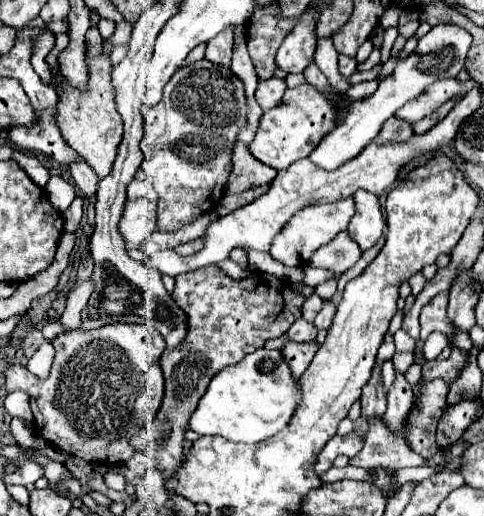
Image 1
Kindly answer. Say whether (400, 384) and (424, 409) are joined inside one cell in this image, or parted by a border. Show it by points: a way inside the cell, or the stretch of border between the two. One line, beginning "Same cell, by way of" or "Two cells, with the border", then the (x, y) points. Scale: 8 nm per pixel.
Two cells, with the border (405, 436), (407, 433), (408, 415), (414, 408), (415, 394)

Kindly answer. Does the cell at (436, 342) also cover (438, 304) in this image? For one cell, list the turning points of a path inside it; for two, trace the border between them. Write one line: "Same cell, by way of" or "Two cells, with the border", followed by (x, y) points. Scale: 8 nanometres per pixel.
Two cells, with the border (423, 338), (429, 337), (429, 334), (432, 334), (434, 331), (439, 331), (445, 334), (445, 336), (448, 336), (448, 339), (451, 340)

